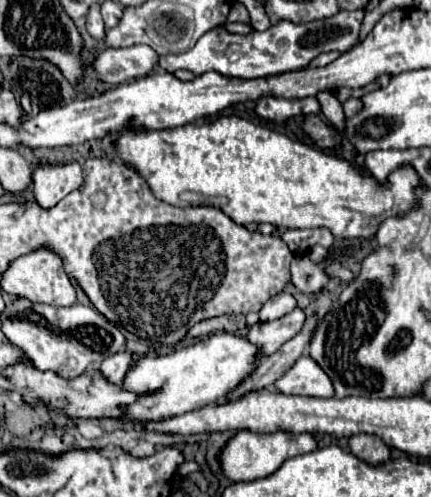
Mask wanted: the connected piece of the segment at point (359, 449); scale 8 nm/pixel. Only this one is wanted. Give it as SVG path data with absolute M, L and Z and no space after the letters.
M367 433L353 435L349 439L349 449L353 455L357 455L361 461L369 465L381 465L389 459L389 447L377 435L367 435Z

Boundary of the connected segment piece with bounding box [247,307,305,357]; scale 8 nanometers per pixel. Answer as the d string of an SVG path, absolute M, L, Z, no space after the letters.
M297 307L289 315L277 319L277 321L267 321L267 323L257 323L249 329L247 339L259 349L259 357L273 355L275 351L281 349L283 343L293 339L297 331L301 331L305 323L305 313Z

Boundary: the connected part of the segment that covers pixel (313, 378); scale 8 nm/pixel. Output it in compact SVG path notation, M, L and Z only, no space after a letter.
M309 355L299 357L295 365L275 383L275 387L283 395L305 395L305 397L335 395L331 379L325 375L325 371L321 371L321 367L317 367L317 363L313 363Z

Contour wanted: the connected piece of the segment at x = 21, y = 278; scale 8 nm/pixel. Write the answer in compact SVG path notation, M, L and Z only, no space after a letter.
M39 247L37 251L15 259L9 265L9 269L5 271L5 275L1 279L1 287L9 295L27 297L33 303L47 303L47 305L57 305L57 307L67 307L67 305L75 305L77 303L75 287L73 287L69 275L65 275L61 257L55 251L49 251L45 247Z

